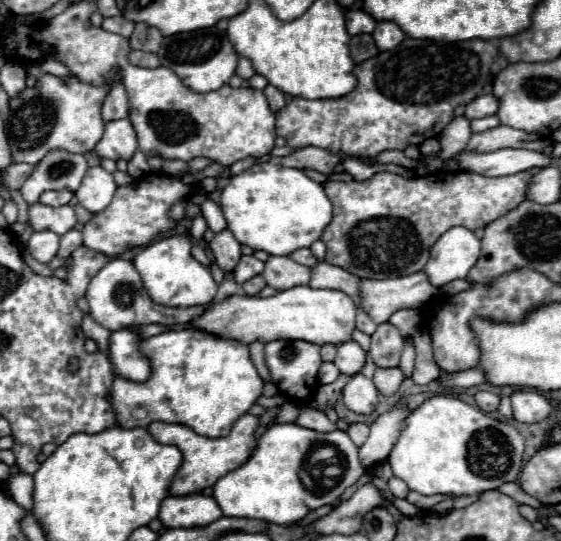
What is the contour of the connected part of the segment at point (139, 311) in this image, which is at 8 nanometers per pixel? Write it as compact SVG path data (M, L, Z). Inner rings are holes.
M114 257L110 259L90 281L88 291L86 291L86 299L90 305L90 315L96 323L100 323L102 327L106 327L108 331L116 331L120 327L128 327L128 325L148 325L148 323L162 323L162 325L186 325L188 321L192 321L194 317L204 313L204 305L198 307L164 307L164 305L156 305L146 289L142 287L140 275L134 267L132 261L122 259L122 257Z

